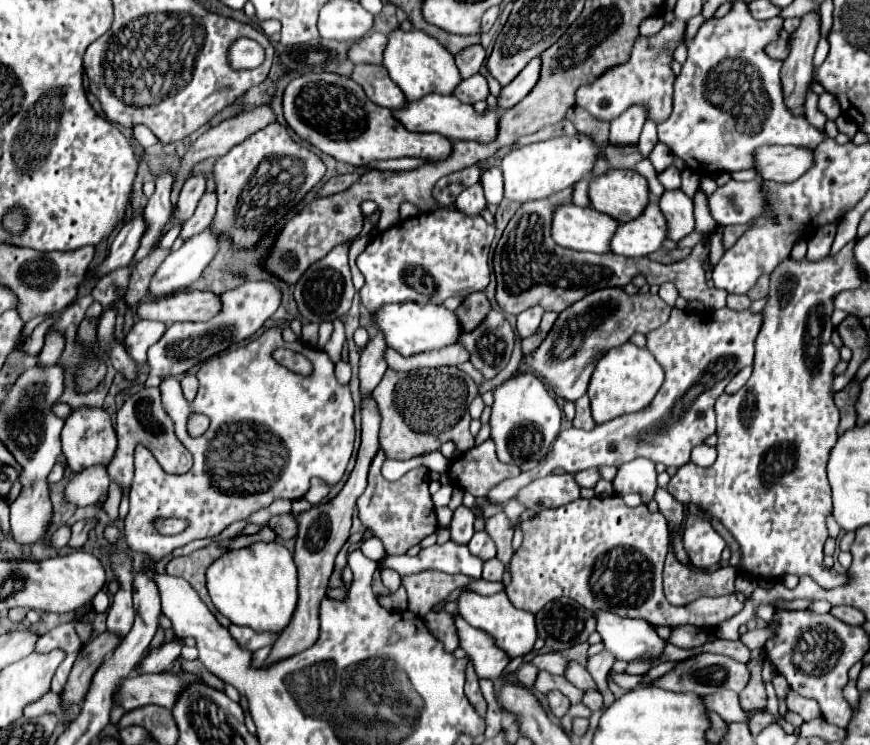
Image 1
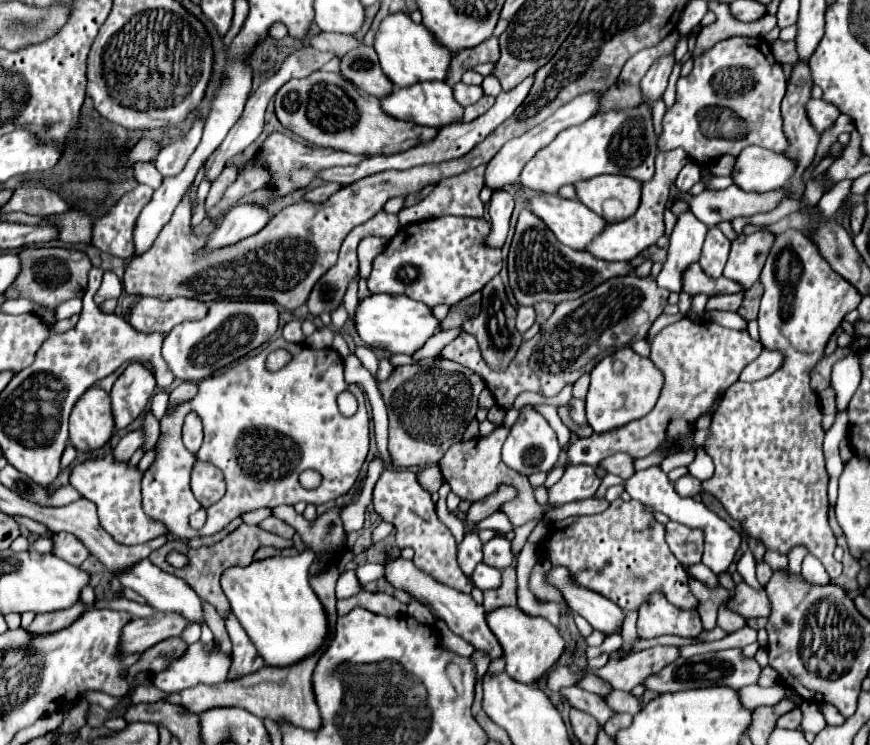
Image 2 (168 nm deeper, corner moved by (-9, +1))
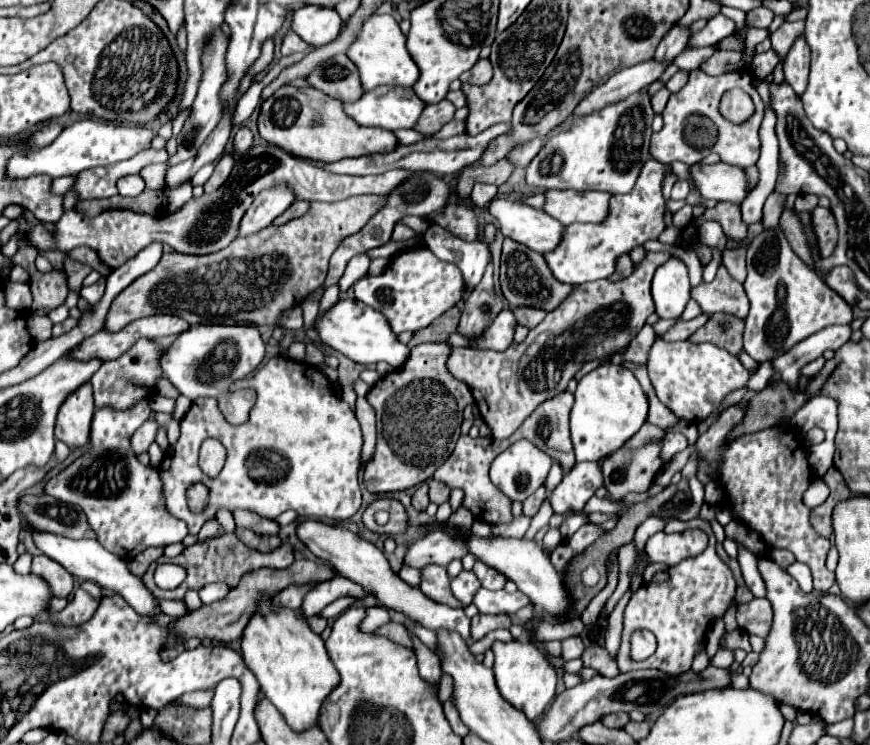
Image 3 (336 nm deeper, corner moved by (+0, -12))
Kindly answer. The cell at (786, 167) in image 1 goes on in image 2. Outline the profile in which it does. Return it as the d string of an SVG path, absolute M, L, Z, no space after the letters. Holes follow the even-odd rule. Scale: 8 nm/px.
M748 146L736 156L732 182L744 192L770 192L784 186L792 176L794 164L784 154L764 150L760 146Z

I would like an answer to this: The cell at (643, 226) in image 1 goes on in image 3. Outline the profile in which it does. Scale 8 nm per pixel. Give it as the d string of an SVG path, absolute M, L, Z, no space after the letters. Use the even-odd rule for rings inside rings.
M649 159L641 175L627 195L613 195L611 197L611 213L601 225L593 223L573 223L565 227L563 241L559 247L551 253L545 253L545 259L553 271L553 275L561 283L571 285L583 285L597 279L607 279L615 271L615 263L621 255L629 253L633 247L641 247L645 241L659 239L659 235L665 231L663 223L663 211L665 211L665 199L663 199L663 179L671 171L671 165L659 163L655 159Z

